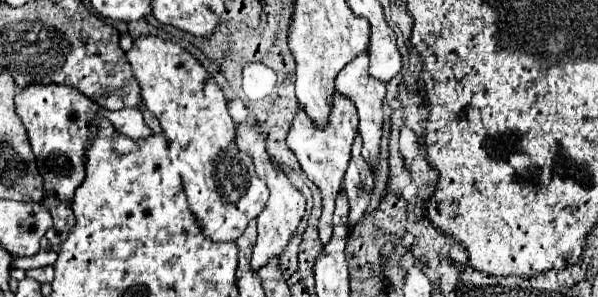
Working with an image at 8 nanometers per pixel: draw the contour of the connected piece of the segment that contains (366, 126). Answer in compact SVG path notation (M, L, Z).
M369 51L359 53L353 61L349 61L337 75L335 79L335 87L339 93L349 95L357 107L359 113L359 133L363 137L363 149L361 155L365 161L369 161L371 167L375 167L375 161L379 157L379 143L381 143L381 125L383 125L383 99L385 99L385 83L379 79L373 79L369 73Z

